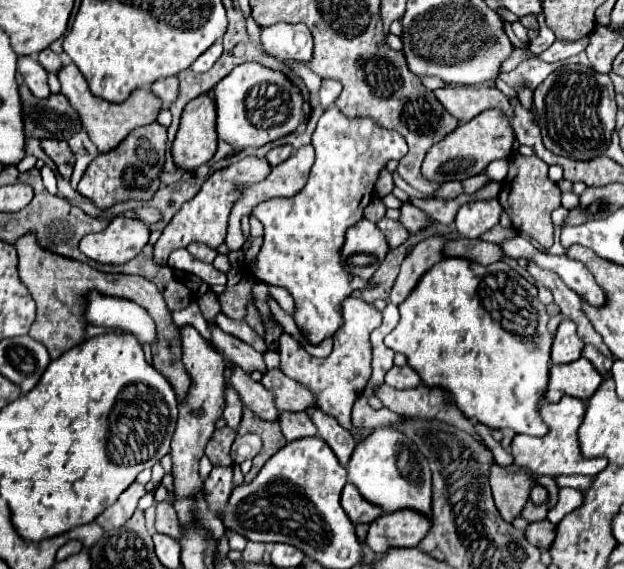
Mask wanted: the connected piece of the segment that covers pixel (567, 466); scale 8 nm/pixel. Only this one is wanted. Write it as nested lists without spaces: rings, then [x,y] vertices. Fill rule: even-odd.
[[[561,397],[559,403],[545,403],[541,407],[541,419],[549,427],[547,435],[543,437],[531,437],[531,435],[515,435],[511,443],[511,455],[513,463],[527,467],[535,475],[549,475],[549,477],[559,477],[559,475],[599,475],[607,467],[605,457],[595,457],[595,459],[585,459],[579,451],[579,441],[577,441],[577,429],[583,421],[585,415],[585,403],[581,399],[573,397]]]

